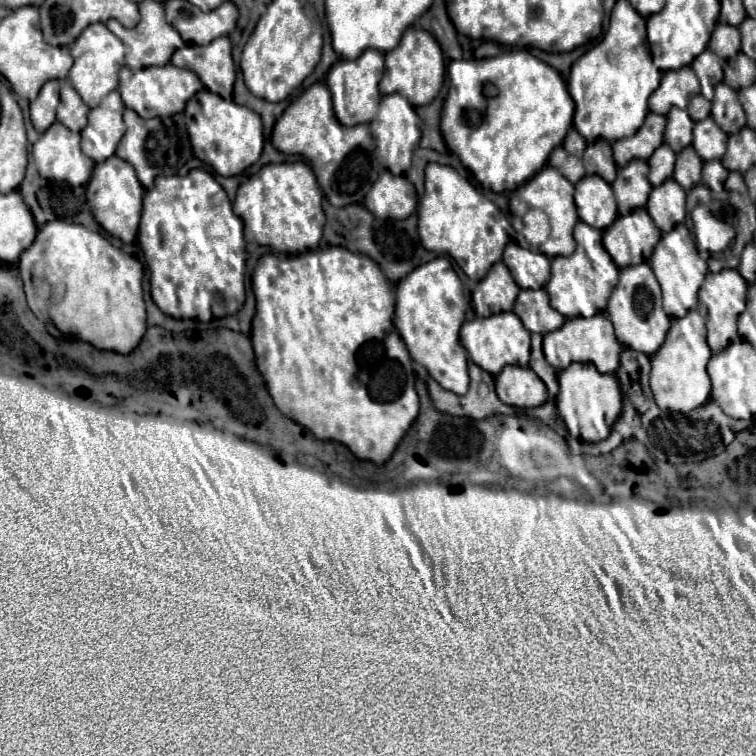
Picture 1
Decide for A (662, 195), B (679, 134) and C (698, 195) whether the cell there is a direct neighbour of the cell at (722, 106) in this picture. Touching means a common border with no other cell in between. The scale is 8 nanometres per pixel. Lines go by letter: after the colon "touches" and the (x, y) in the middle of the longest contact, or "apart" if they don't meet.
A: apart
B: apart
C: apart

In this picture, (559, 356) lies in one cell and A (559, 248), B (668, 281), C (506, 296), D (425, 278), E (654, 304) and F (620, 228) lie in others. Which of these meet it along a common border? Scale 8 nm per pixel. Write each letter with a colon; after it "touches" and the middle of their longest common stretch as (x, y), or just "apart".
A: apart
B: apart
C: apart
D: apart
E: touches (613, 328)
F: apart

